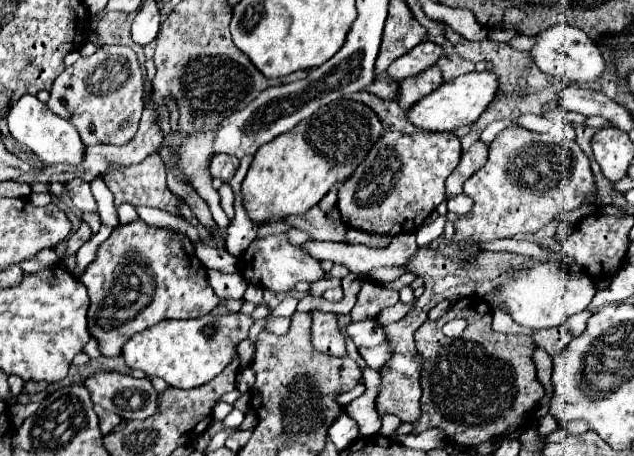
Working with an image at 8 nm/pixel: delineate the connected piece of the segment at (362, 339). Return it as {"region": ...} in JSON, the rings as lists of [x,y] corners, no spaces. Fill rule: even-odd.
{"region":[[[377,321],[351,322],[346,327],[346,332],[353,339],[353,343],[357,343],[357,347],[359,345],[373,347],[373,345],[383,345],[385,343],[383,327]]]}

